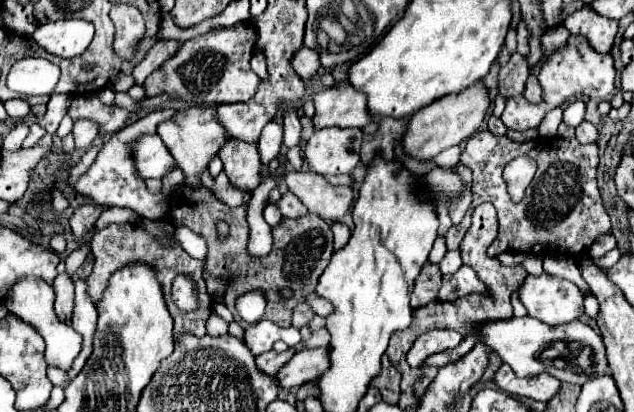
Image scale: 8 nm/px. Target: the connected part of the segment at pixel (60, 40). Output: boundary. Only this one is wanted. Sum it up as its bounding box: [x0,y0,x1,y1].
[32,19,94,57]

